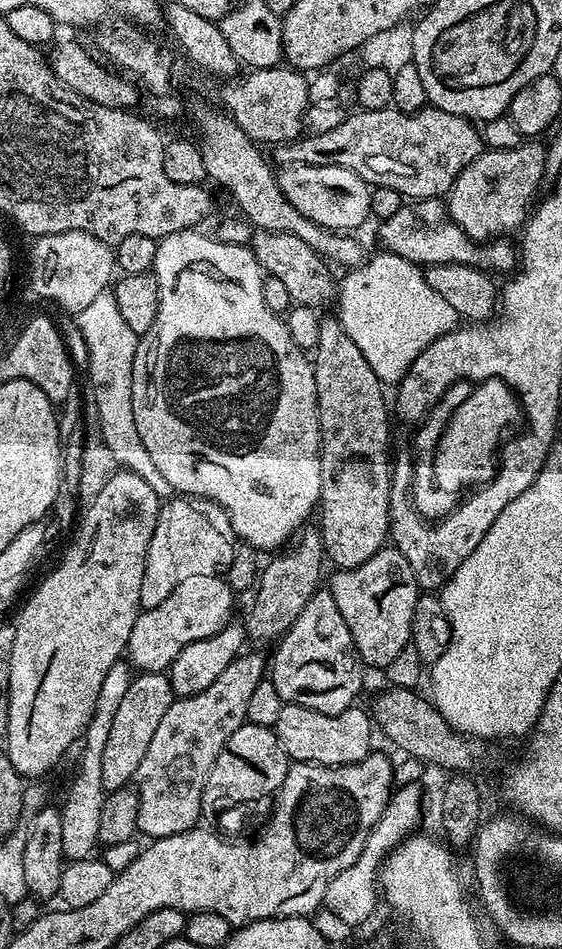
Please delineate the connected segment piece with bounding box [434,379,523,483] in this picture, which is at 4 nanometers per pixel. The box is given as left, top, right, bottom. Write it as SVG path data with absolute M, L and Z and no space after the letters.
M501 379L481 380L445 421L444 432L441 436L439 433L434 452L438 456L450 456L450 466L456 470L452 474L486 476L486 483L491 483L496 476L496 457L503 441L502 434L508 426L517 423L518 426L522 421L523 409L513 389Z

